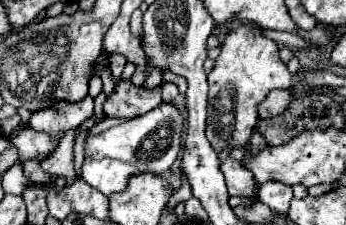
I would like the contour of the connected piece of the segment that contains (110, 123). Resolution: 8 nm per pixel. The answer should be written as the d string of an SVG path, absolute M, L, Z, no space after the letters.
M106 118L99 124L92 127L89 131L89 136L91 135L97 135L101 133L102 131L105 131L107 129L110 129L116 125L119 125L121 123L124 123L127 121L127 119L118 119L118 118Z

